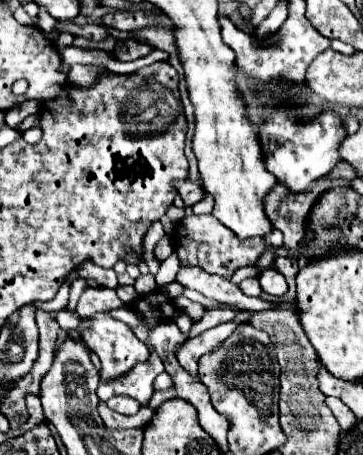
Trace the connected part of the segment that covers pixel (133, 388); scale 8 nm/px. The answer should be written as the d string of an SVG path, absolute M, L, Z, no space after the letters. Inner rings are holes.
M147 345L150 351L148 363L136 365L122 379L115 379L100 384L96 393L101 401L106 402L113 395L130 395L138 399L142 405L149 401L154 393L153 382L158 373L165 371L163 362L153 347Z

